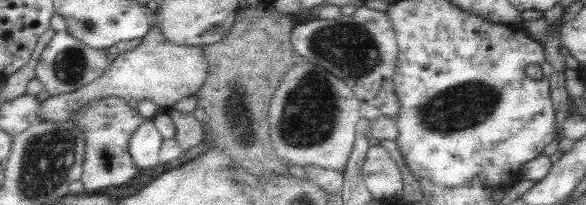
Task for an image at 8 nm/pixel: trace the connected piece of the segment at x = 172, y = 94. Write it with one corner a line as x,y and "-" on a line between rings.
154,25
141,38
138,46
120,52
112,64
108,64
108,68
96,78
96,81
80,86
76,91
50,96
48,100
44,100
40,106
38,121
68,121
85,105
106,98
120,98
127,104
133,99
137,103
148,100
157,105
161,111
165,111
173,107
178,100
195,95
204,85
206,76
208,76
208,63
201,46
174,44
162,34
160,28

